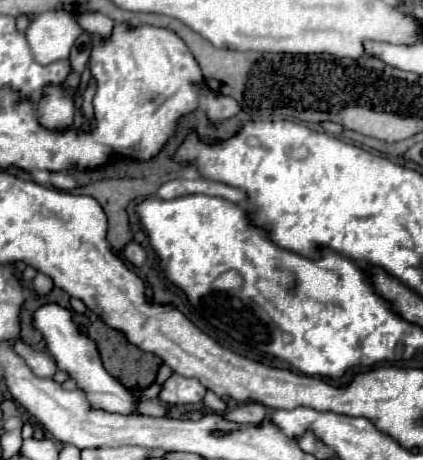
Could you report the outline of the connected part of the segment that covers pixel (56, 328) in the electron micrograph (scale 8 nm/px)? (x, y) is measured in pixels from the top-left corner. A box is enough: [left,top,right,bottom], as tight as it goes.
[35,303,135,413]

